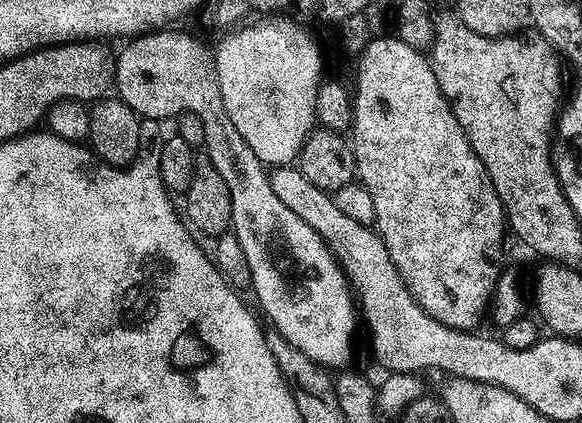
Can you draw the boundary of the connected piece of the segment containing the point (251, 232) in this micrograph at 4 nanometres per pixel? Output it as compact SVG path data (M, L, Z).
M161 30L137 36L116 56L115 91L121 100L129 105L140 118L149 116L152 120L160 120L164 112L179 114L193 112L202 118L202 126L206 126L206 138L203 151L208 161L226 178L226 186L232 199L232 227L238 242L242 242L242 251L246 254L246 262L250 262L252 275L251 291L256 292L256 300L260 303L259 311L268 315L271 327L290 346L302 350L306 358L318 362L329 370L347 369L352 360L352 339L356 336L356 320L358 324L358 304L340 263L336 261L326 242L286 202L281 202L278 194L274 194L268 184L269 175L265 165L246 146L246 138L238 134L234 122L230 122L230 114L226 114L226 106L222 102L222 94L216 77L216 62L210 48L200 40L187 36L176 30Z

